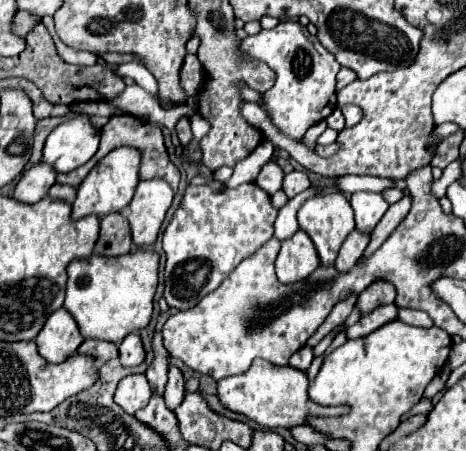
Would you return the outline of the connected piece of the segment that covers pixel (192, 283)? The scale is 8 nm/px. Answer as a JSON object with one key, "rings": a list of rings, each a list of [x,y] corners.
{"rings":[[[256,182],[240,184],[220,194],[208,186],[190,184],[162,238],[166,252],[164,298],[168,306],[186,310],[216,290],[246,256],[272,238],[276,216],[278,208],[272,206],[270,194]]]}

